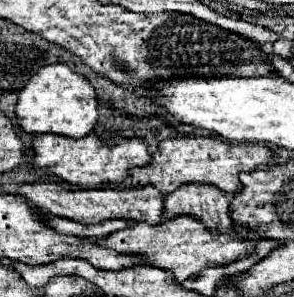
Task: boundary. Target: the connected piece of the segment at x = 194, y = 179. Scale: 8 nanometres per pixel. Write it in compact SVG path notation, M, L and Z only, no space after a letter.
M176 137L164 139L152 153L152 163L132 169L134 183L158 187L162 193L170 193L184 183L210 183L224 193L238 193L238 175L254 171L254 167L270 167L276 163L276 155L266 145L250 143L222 143L214 137Z

